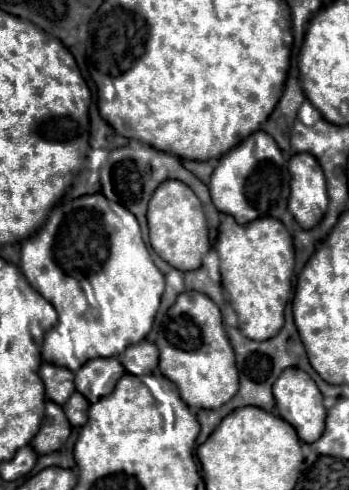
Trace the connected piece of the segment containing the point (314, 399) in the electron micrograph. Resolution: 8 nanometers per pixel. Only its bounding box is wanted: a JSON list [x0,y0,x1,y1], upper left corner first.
[273,368,325,444]

